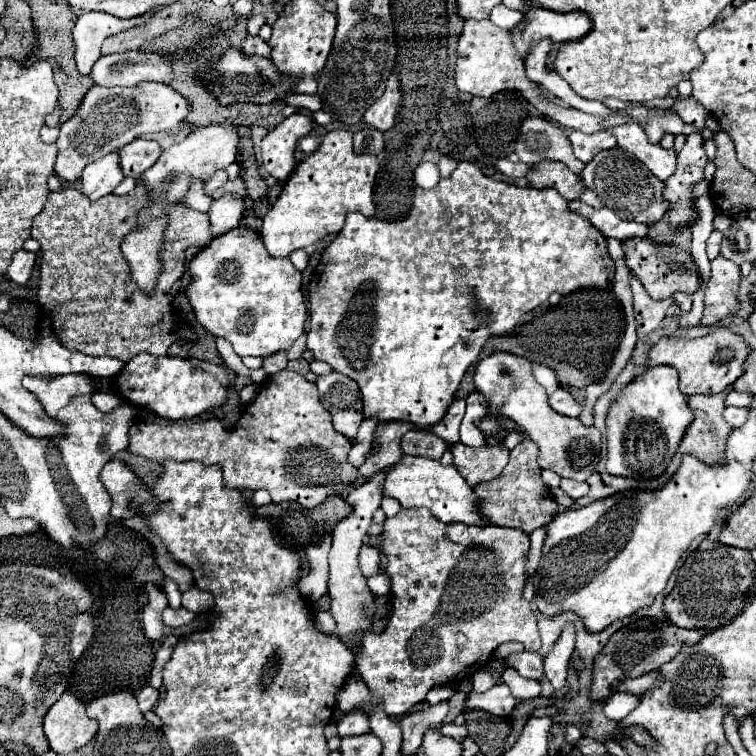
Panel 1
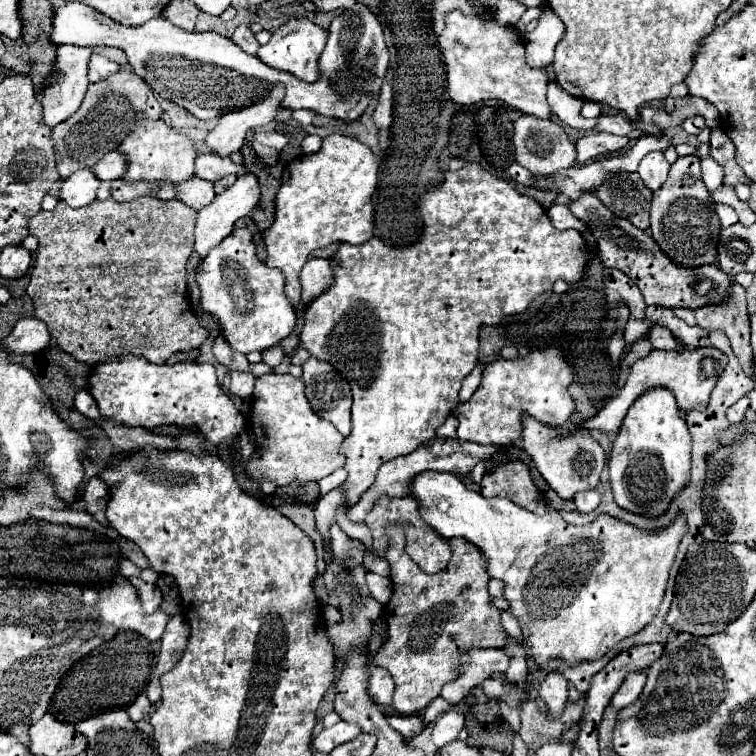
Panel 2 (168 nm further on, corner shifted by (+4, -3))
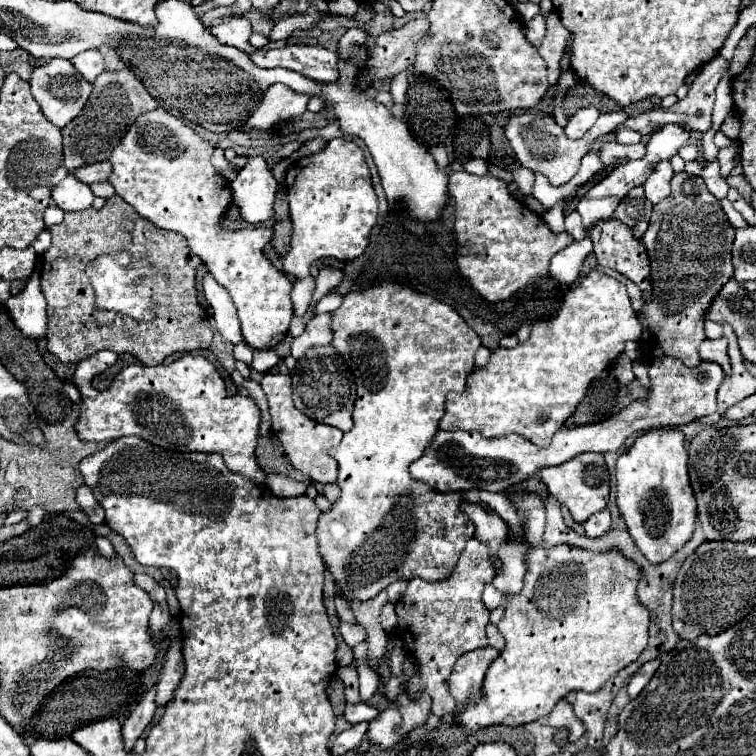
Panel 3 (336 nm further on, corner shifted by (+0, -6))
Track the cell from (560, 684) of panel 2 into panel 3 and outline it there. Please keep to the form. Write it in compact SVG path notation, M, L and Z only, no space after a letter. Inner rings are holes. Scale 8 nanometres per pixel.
M559 700L553 712L549 714L549 726L569 730L569 742L577 742L585 734L585 724L575 716L567 700Z

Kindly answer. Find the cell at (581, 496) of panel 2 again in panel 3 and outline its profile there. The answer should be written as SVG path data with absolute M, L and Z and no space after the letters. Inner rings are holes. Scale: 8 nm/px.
M603 510L603 512L593 514L583 526L585 526L587 538L601 538L601 536L605 536L609 532L609 528L611 528L609 510Z

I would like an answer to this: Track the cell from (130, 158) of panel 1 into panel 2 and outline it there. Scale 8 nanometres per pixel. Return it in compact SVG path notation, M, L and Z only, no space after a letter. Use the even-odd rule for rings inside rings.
M115 149L109 151L97 165L93 165L93 173L103 181L115 181L125 175L125 167L127 167L125 155L121 155L121 151Z

